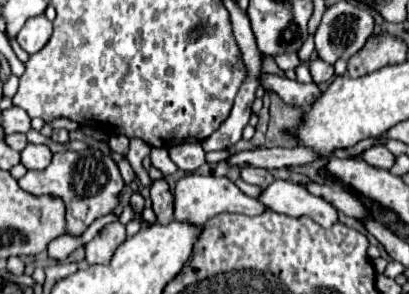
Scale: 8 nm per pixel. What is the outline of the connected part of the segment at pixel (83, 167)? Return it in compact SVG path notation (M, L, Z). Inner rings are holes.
M90 146L80 152L74 150L56 152L48 168L28 170L26 176L18 180L18 184L22 190L36 196L50 194L62 198L66 204L66 230L72 236L80 236L94 220L110 214L118 206L120 192L124 188L118 164L96 146Z

